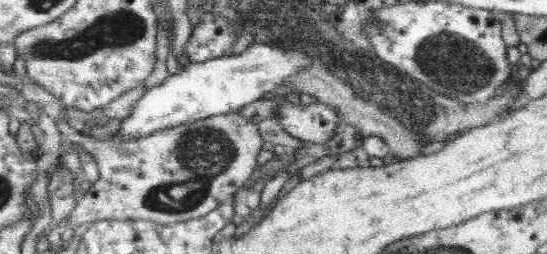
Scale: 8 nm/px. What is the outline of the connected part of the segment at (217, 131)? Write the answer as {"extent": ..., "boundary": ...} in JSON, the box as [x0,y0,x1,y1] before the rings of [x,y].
{"extent":[57,113,264,231],"boundary":[[[238,113],[234,114],[224,114],[212,118],[206,118],[206,120],[200,120],[198,122],[192,122],[192,124],[184,124],[182,126],[172,127],[171,129],[160,129],[155,133],[148,135],[147,137],[132,139],[131,141],[121,141],[120,139],[115,139],[113,135],[105,134],[102,140],[93,138],[92,136],[84,135],[80,131],[75,130],[72,126],[68,125],[67,120],[62,119],[58,121],[57,124],[62,138],[66,139],[68,143],[76,143],[83,148],[95,158],[99,169],[99,178],[94,181],[92,185],[86,186],[81,197],[77,198],[76,205],[74,206],[72,213],[70,214],[70,226],[75,231],[82,230],[88,223],[93,223],[96,221],[103,220],[148,220],[158,223],[163,223],[166,225],[176,224],[177,222],[184,222],[187,220],[192,220],[194,218],[202,218],[206,214],[210,214],[213,210],[219,208],[219,205],[229,204],[230,201],[236,196],[236,192],[250,180],[250,176],[256,170],[258,165],[258,156],[260,156],[260,150],[264,146],[264,140],[258,132],[258,126],[240,116]]]}

